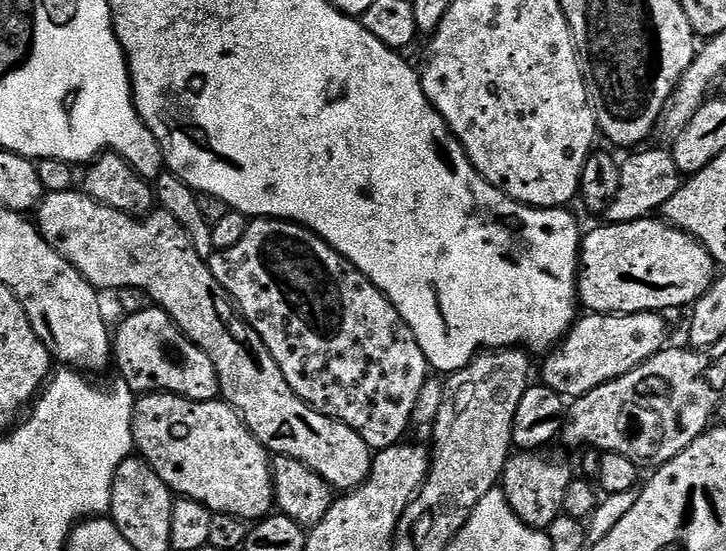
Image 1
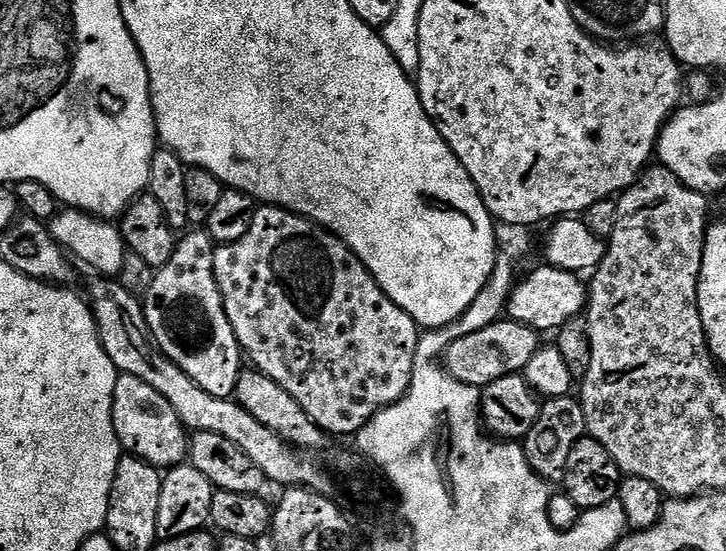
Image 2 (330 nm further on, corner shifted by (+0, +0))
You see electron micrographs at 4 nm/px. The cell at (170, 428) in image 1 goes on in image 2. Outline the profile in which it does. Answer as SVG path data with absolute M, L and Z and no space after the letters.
M117 375L112 417L116 437L127 455L147 460L161 470L185 463L190 436L178 418L178 410L174 410L174 406L170 406L170 402L162 398L154 386L142 382L142 378Z

